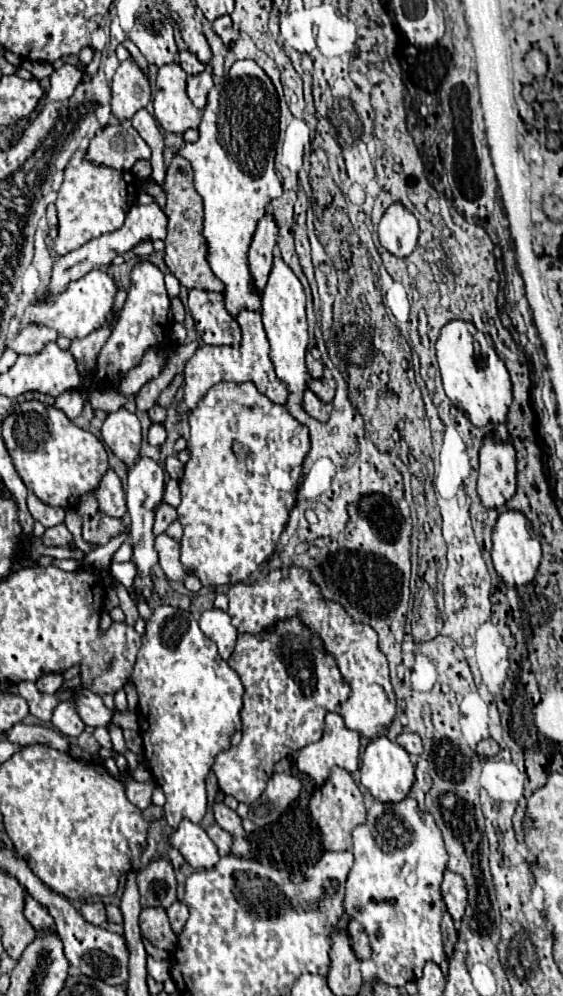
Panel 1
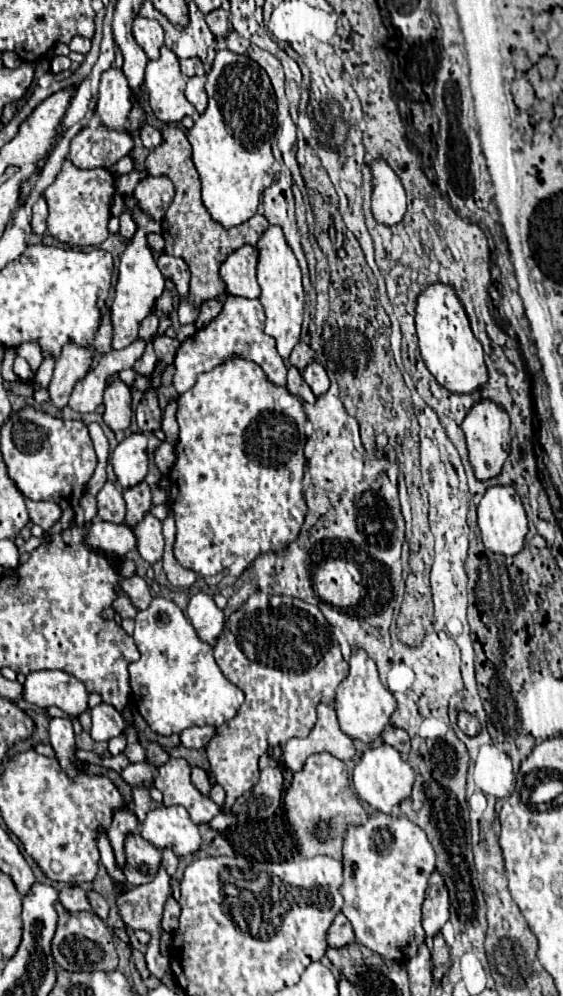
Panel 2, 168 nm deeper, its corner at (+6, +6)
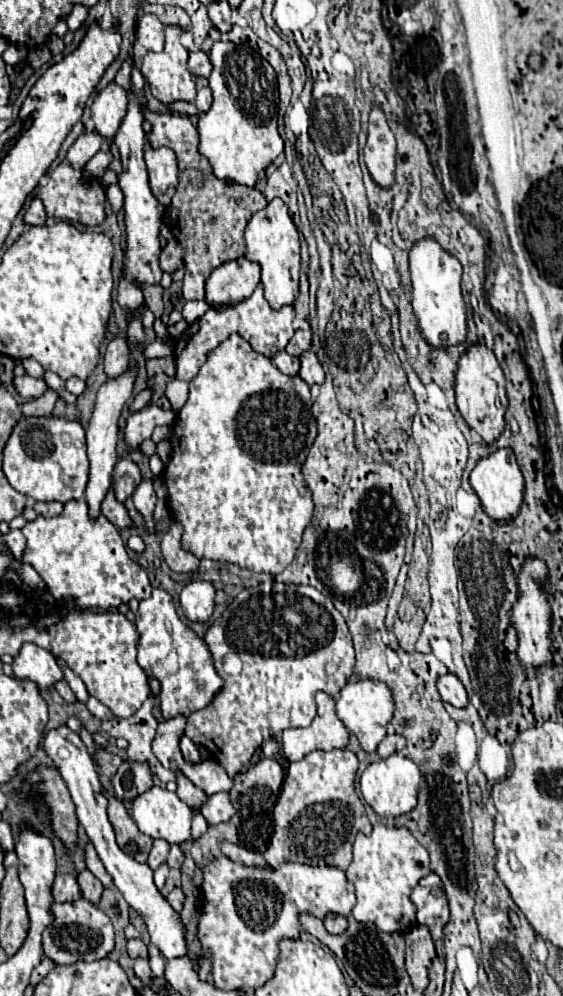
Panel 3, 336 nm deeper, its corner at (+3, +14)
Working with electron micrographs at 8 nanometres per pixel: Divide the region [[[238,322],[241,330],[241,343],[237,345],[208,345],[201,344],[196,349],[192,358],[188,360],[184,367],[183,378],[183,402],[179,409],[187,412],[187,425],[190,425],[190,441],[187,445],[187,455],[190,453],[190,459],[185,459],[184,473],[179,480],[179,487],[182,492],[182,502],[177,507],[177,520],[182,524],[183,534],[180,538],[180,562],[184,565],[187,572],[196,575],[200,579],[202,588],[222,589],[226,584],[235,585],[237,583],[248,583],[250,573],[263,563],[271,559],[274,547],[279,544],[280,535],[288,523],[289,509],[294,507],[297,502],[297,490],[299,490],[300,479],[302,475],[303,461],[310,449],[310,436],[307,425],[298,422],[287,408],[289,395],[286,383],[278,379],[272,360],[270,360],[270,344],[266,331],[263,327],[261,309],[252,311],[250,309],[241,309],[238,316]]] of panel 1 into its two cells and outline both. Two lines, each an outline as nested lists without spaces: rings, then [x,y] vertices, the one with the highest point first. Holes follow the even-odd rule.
[[[241,309],[238,322],[241,330],[240,344],[231,346],[202,343],[201,347],[196,349],[192,358],[186,363],[183,371],[183,402],[180,404],[180,410],[184,412],[192,411],[201,396],[208,392],[210,387],[220,382],[240,383],[250,381],[273,403],[287,404],[288,386],[278,379],[272,360],[270,360],[270,344],[263,327],[261,309],[257,309],[257,311]]]
[[[250,381],[246,382],[220,382],[209,388],[201,396],[196,407],[192,411],[187,412],[187,425],[190,425],[190,441],[187,445],[187,455],[190,453],[190,459],[185,459],[184,473],[179,480],[179,487],[182,492],[182,502],[177,507],[177,520],[182,524],[183,534],[180,538],[180,562],[184,565],[187,572],[196,575],[200,579],[202,588],[222,589],[226,584],[235,585],[237,583],[248,583],[250,573],[263,563],[271,559],[271,554],[275,550],[274,547],[279,544],[280,535],[284,531],[284,527],[288,523],[289,509],[294,507],[297,502],[297,490],[299,490],[300,479],[302,475],[303,461],[310,449],[310,436],[307,425],[298,422],[289,412],[287,404],[281,405],[273,403],[266,395],[261,393],[257,387]]]

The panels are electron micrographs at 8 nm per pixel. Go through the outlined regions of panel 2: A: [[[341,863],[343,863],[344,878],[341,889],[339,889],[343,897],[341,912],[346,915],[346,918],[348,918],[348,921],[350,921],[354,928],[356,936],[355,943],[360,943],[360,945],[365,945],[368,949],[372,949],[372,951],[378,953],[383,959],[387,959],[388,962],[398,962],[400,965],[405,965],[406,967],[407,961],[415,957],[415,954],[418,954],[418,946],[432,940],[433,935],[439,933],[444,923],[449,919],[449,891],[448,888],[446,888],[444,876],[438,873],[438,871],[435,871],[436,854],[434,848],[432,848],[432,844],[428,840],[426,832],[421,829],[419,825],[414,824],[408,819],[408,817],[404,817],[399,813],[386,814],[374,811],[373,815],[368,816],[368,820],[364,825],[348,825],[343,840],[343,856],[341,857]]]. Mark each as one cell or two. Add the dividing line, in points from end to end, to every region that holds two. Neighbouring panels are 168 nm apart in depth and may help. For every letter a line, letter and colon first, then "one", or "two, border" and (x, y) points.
A: two, border (434, 871), (427, 880), (424, 899), (421, 905), (422, 925), (428, 940)

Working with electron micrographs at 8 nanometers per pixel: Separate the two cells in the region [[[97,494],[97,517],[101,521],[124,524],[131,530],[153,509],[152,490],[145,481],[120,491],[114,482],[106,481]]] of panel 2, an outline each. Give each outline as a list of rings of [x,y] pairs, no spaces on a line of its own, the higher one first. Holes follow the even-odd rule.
[[[106,481],[97,494],[97,517],[101,521],[123,524],[126,515],[126,504],[123,500],[123,491],[120,491],[114,482]]]
[[[145,481],[123,491],[126,515],[123,524],[131,530],[139,525],[145,515],[153,509],[152,490]]]

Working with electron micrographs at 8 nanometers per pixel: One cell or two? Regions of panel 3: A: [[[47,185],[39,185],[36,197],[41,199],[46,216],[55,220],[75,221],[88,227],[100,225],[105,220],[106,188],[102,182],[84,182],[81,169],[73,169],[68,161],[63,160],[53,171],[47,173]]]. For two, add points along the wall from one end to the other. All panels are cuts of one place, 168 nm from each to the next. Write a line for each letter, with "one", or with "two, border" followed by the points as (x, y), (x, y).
A: one

